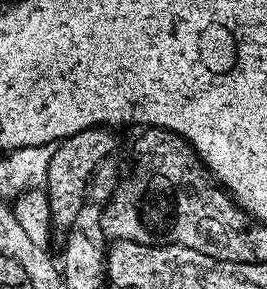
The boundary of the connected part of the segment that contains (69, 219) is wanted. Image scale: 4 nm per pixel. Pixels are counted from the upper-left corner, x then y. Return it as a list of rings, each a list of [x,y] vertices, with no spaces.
[[[107,126],[86,128],[77,130],[77,134],[66,136],[55,144],[53,158],[49,158],[45,191],[49,198],[51,227],[56,233],[66,233],[76,227],[75,219],[83,212],[83,195],[86,192],[88,195],[93,174],[100,171],[99,163],[115,152],[115,136],[111,132],[114,131]]]

